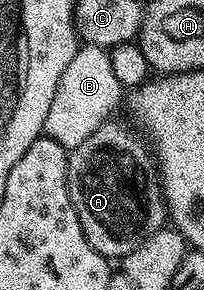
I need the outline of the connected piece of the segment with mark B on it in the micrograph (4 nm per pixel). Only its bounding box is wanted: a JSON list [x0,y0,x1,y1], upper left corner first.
[42,47,124,149]

